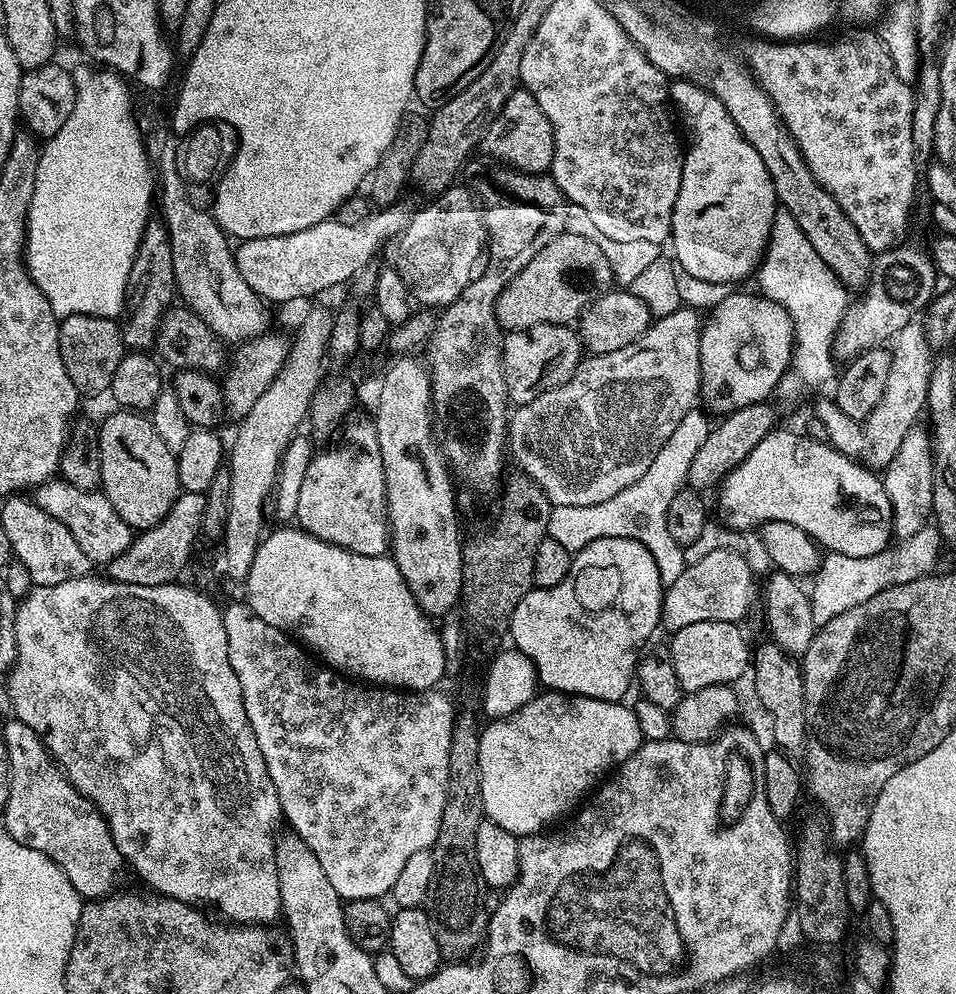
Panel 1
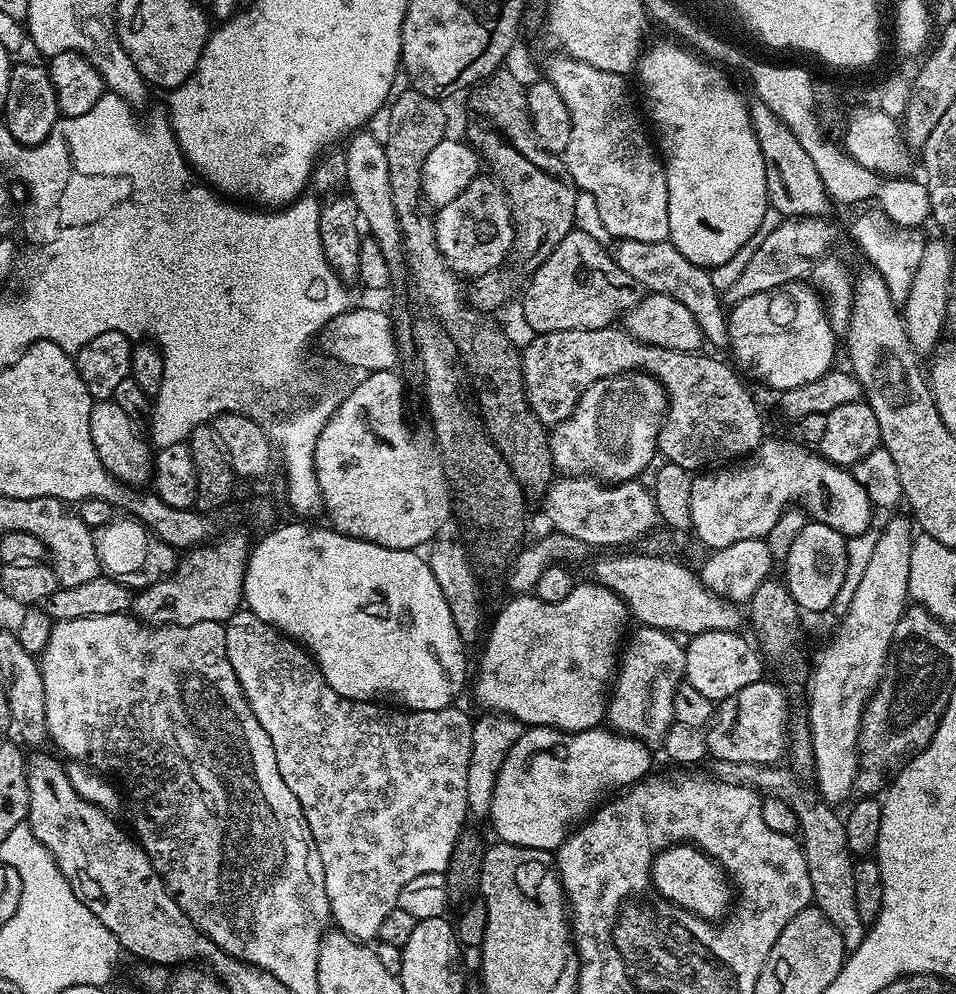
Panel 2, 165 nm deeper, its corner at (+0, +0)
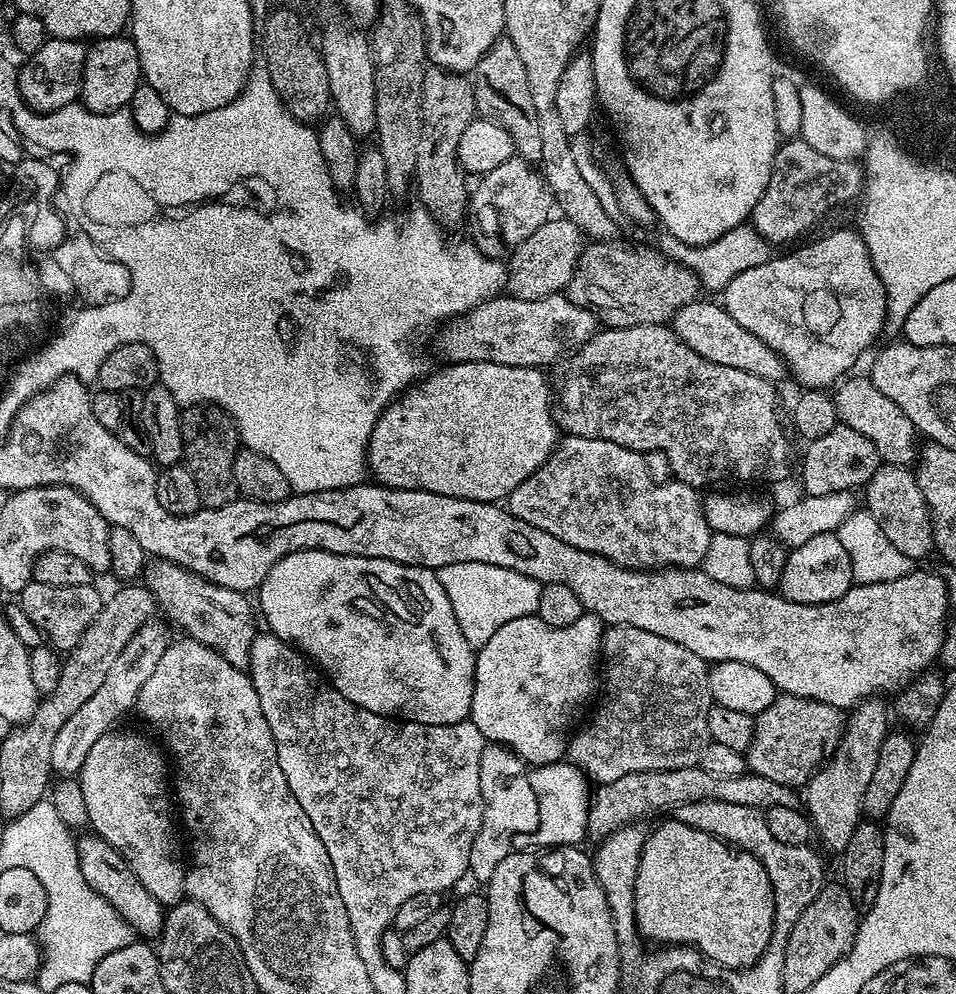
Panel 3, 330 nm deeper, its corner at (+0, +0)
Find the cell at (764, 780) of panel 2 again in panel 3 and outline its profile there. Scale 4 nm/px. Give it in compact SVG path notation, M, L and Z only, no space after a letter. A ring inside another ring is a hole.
M700 767L683 768L682 770L650 770L625 774L622 778L614 778L614 782L599 785L591 793L588 806L588 836L593 841L605 840L611 832L617 832L628 824L643 821L643 816L652 816L663 808L675 810L681 804L717 800L718 802L734 802L734 806L778 806L797 807L797 789L782 786L782 782L774 782L770 778L762 778L758 774L744 771L741 776L722 778L710 774Z

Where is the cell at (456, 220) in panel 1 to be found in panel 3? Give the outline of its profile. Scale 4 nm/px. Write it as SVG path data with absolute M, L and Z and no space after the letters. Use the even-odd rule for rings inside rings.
M514 154L502 166L494 166L494 170L483 173L477 180L480 181L474 184L468 197L466 220L472 223L471 239L485 256L507 257L553 215L552 191L543 175L521 156Z

